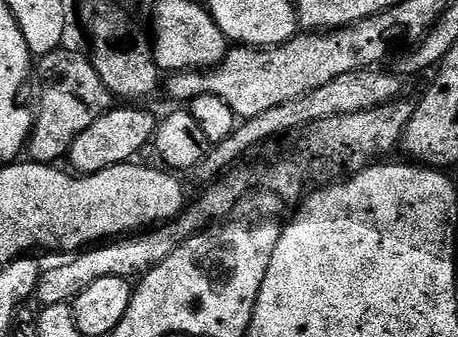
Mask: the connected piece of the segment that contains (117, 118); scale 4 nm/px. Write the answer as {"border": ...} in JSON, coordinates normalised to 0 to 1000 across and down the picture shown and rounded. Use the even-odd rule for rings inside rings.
{"border":[[[264,312],[264,320],[260,318],[240,323],[225,347],[216,347],[216,359],[207,359],[207,371],[181,383],[181,395],[172,395],[172,407],[164,407],[146,463],[146,484],[153,484],[148,493],[162,510],[175,513],[179,522],[205,519],[225,501],[242,501],[262,484],[297,475],[306,463],[299,457],[323,424],[328,433],[343,386],[345,356],[334,353],[330,332],[306,329],[299,320],[306,315]]]}

